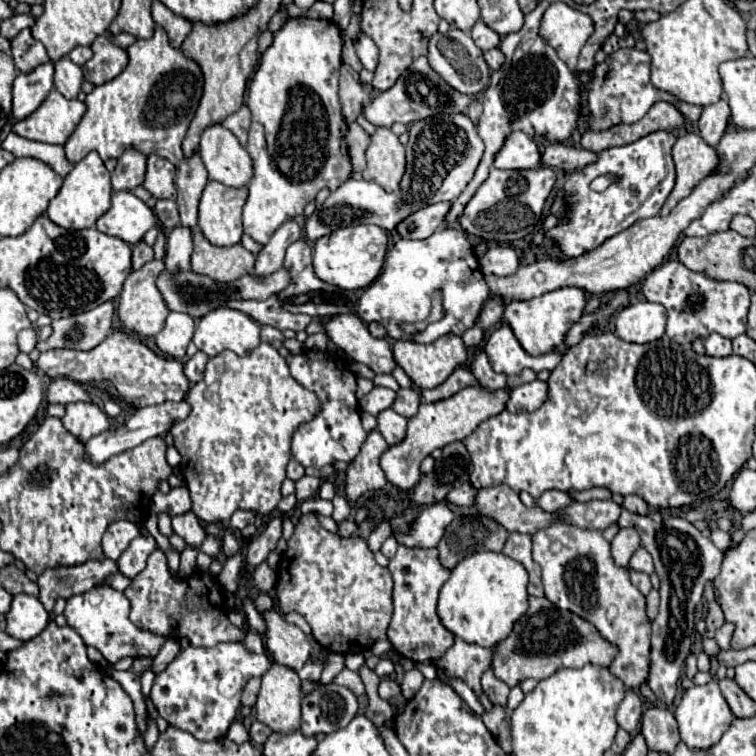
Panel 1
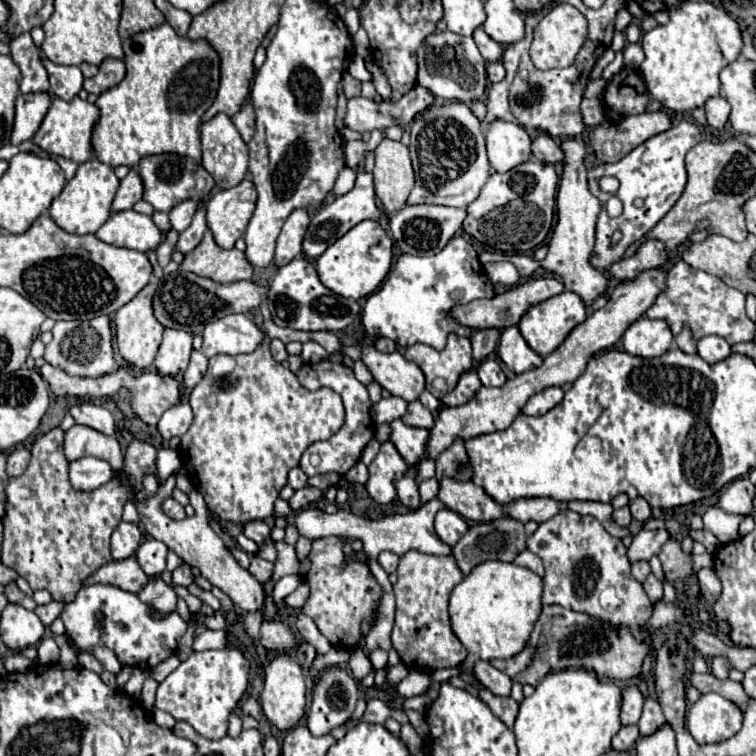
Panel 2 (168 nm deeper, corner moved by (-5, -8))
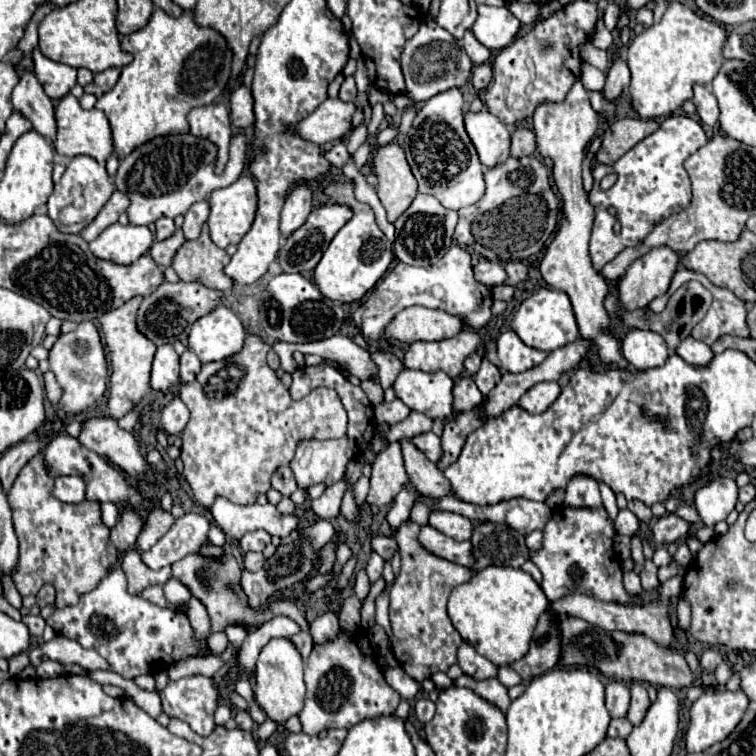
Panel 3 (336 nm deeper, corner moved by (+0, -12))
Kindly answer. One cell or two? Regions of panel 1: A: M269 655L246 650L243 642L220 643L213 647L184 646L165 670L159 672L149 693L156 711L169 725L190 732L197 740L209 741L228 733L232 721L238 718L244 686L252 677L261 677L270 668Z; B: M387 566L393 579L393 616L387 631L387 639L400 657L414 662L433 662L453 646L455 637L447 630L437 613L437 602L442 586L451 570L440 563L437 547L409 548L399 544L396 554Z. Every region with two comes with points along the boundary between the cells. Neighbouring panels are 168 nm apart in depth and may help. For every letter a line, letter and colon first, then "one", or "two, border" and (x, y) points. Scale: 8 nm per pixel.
A: one
B: one

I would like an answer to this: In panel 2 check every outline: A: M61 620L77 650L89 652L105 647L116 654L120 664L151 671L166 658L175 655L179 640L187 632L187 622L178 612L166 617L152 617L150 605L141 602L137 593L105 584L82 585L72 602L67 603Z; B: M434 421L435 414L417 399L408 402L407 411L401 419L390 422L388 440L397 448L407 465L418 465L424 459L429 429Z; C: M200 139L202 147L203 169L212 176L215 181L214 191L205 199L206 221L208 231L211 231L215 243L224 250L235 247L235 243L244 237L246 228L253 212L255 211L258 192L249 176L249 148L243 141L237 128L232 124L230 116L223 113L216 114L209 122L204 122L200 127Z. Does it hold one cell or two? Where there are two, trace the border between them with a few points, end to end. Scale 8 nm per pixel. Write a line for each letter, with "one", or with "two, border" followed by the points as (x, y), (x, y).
A: one
B: two, border (399, 419), (408, 425), (428, 429)
C: two, border (248, 176), (233, 187), (217, 188), (215, 190)

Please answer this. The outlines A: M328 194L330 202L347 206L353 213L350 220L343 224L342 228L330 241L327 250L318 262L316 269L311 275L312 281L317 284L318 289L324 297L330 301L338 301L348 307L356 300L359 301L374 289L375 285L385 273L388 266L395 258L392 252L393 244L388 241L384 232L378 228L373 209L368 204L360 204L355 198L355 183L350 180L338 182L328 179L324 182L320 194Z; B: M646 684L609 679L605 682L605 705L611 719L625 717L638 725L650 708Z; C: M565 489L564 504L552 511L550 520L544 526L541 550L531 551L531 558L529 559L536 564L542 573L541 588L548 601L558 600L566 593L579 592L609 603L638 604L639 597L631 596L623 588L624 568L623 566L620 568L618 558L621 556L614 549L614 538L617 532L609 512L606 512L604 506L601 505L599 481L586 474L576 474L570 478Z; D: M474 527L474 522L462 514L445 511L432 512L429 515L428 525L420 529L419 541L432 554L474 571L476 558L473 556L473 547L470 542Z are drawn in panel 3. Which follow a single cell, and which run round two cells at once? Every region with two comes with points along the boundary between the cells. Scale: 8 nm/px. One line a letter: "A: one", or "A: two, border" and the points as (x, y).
A: one
B: two, border (629, 682), (630, 700), (625, 716)
C: two, border (563, 505), (573, 504), (575, 506), (585, 505), (589, 507), (600, 505)
D: two, border (428, 525), (454, 539), (469, 542)

